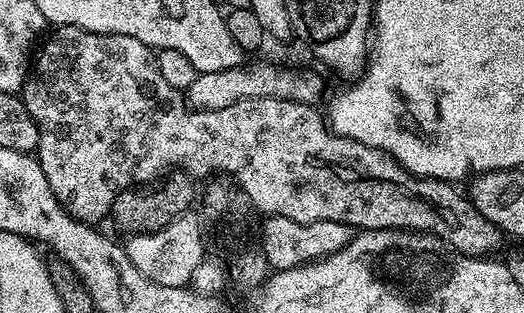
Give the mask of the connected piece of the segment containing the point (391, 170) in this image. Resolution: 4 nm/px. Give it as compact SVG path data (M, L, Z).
M70 24L54 27L48 33L49 41L36 53L31 64L31 71L26 75L25 83L19 93L25 108L31 114L31 118L37 127L37 147L35 155L43 166L43 174L47 174L47 186L55 194L57 201L65 207L66 212L83 224L100 225L100 220L110 215L113 211L113 203L117 193L132 189L134 186L145 186L148 180L156 181L164 177L167 170L177 170L188 174L190 177L205 176L209 178L214 173L228 174L235 181L236 187L245 193L249 203L258 213L265 212L266 217L282 216L291 218L291 222L343 222L350 224L355 230L408 230L413 234L426 234L430 232L438 236L454 253L463 256L488 257L503 241L503 233L497 225L493 224L473 205L472 200L461 196L456 192L454 185L441 180L424 180L421 176L412 176L410 172L395 158L388 156L383 150L375 150L371 146L363 146L361 142L355 142L351 138L337 136L327 127L326 121L311 104L297 104L293 100L276 100L273 96L264 96L254 100L235 102L231 106L223 106L223 110L211 110L210 112L194 112L187 107L182 93L178 89L167 86L163 82L163 74L159 74L157 57L154 49L147 47L139 38L131 38L123 34L99 34L98 32L85 32L82 28L76 28Z

